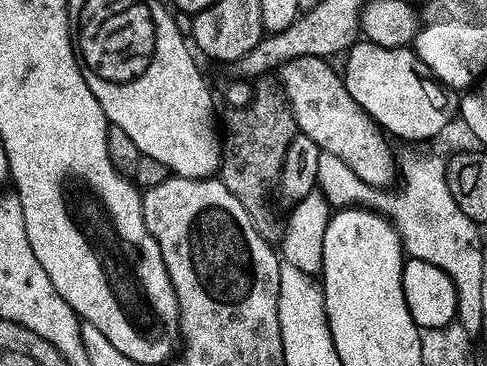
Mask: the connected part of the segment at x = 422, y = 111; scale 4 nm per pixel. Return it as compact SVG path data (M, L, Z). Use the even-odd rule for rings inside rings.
M367 39L357 40L343 58L342 76L346 91L364 112L393 138L428 141L436 137L457 116L458 105L431 77L430 66L411 48L391 49ZM393 133L393 134L392 134Z

